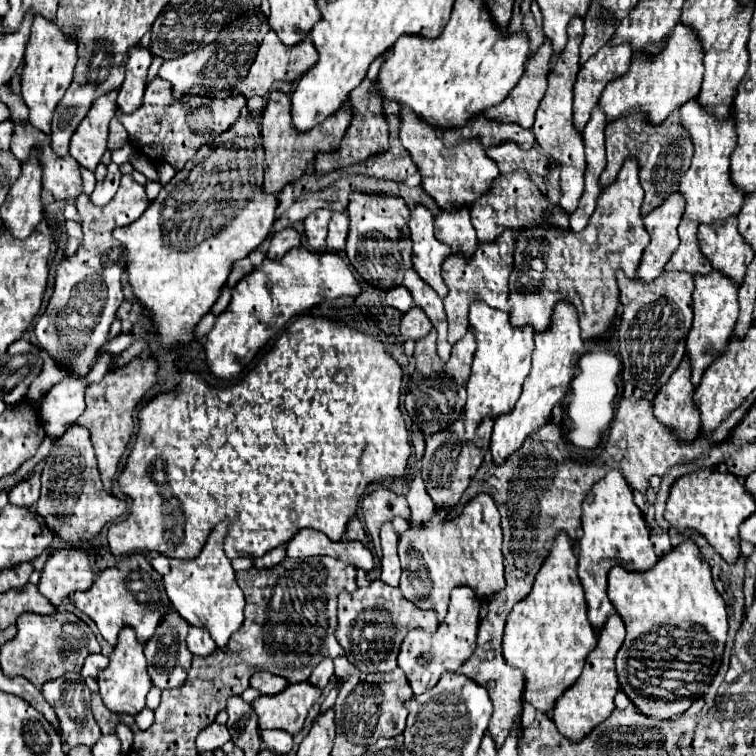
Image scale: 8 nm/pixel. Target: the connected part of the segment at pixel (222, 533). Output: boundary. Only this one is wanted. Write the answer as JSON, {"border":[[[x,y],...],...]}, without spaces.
{"border":[[[228,519],[218,523],[214,531],[208,537],[206,547],[202,553],[192,561],[178,561],[172,559],[170,573],[164,577],[166,593],[174,605],[174,609],[180,613],[182,619],[188,621],[188,625],[204,627],[210,631],[216,647],[226,649],[226,643],[234,631],[240,629],[244,621],[244,593],[236,583],[234,569],[230,565],[230,559],[226,557],[222,545],[228,531]]]}

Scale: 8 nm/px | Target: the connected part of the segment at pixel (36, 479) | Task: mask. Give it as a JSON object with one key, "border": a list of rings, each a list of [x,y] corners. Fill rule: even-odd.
{"border":[[[32,471],[28,481],[20,481],[10,493],[8,501],[18,507],[34,507],[40,497],[40,471]]]}

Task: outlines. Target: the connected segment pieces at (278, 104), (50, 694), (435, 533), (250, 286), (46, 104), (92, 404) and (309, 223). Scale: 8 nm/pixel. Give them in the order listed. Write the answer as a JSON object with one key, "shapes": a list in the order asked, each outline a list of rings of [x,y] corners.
{"shapes":[[[[274,91],[270,95],[268,107],[262,113],[262,129],[260,129],[260,135],[264,139],[264,155],[266,155],[266,159],[264,159],[264,185],[262,185],[264,191],[274,193],[274,195],[280,193],[288,183],[294,183],[296,179],[300,179],[306,173],[306,167],[314,163],[316,153],[336,151],[350,121],[352,121],[350,103],[344,103],[344,107],[338,113],[334,113],[332,117],[328,117],[322,125],[314,127],[308,133],[294,135],[292,121],[290,121],[290,99],[288,99],[288,95]]],[[[66,679],[44,685],[44,699],[54,707],[60,721],[62,739],[70,745],[92,747],[100,739],[100,729],[90,711],[90,691],[84,683]]],[[[476,495],[462,511],[460,517],[446,517],[444,511],[436,511],[432,527],[410,527],[400,535],[398,555],[402,563],[400,591],[404,599],[410,599],[420,609],[432,609],[438,621],[446,617],[450,593],[454,587],[468,585],[474,589],[480,601],[502,591],[504,563],[502,563],[502,529],[498,507],[490,495]]],[[[294,247],[290,249],[280,261],[270,261],[264,259],[260,267],[254,269],[254,273],[246,275],[234,289],[232,289],[232,301],[226,307],[224,313],[216,317],[216,323],[212,331],[206,337],[204,351],[206,351],[206,365],[208,371],[216,379],[234,379],[242,373],[242,369],[256,357],[256,353],[298,313],[316,307],[322,299],[336,299],[344,295],[356,297],[360,293],[360,285],[356,283],[348,263],[344,257],[336,253],[312,253],[304,247]]],[[[40,15],[34,17],[32,29],[30,29],[30,39],[28,39],[26,53],[24,53],[20,85],[22,85],[24,103],[30,109],[30,115],[28,115],[30,123],[46,135],[50,135],[52,113],[70,85],[74,65],[76,65],[76,41],[66,39],[62,35],[62,31],[58,31],[58,25],[54,21],[42,19]]],[[[132,359],[126,367],[120,369],[110,369],[106,377],[100,383],[88,385],[86,389],[86,409],[78,417],[78,425],[86,427],[90,431],[90,441],[96,451],[96,461],[98,461],[98,471],[104,483],[104,489],[110,491],[112,479],[118,471],[118,463],[122,459],[122,453],[132,437],[134,431],[134,409],[140,403],[140,399],[146,395],[146,391],[154,385],[156,379],[156,359]]],[[[318,209],[304,221],[304,237],[306,237],[312,251],[326,249],[324,241],[326,241],[326,229],[328,229],[330,215],[332,213],[328,209]]]]}

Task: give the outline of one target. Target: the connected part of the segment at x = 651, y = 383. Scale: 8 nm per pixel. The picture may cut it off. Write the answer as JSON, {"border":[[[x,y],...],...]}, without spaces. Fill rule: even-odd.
{"border":[[[622,271],[616,273],[618,289],[620,289],[620,303],[624,307],[622,321],[618,327],[618,353],[622,363],[622,385],[632,385],[634,391],[640,391],[644,399],[652,401],[652,397],[658,393],[658,387],[670,379],[670,375],[678,369],[678,363],[682,361],[686,353],[686,335],[692,327],[692,291],[694,291],[694,279],[688,273],[670,273],[664,271],[656,281],[644,285],[640,279],[628,279]]]}

